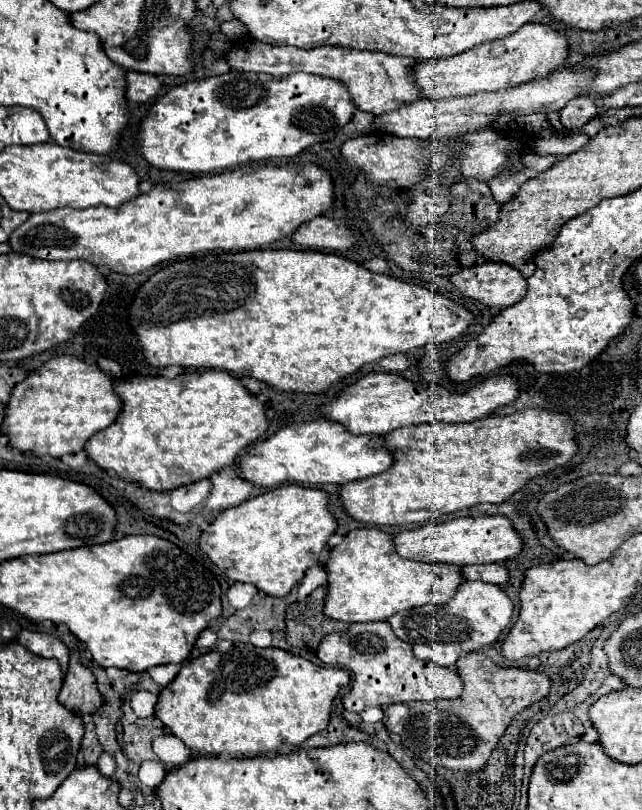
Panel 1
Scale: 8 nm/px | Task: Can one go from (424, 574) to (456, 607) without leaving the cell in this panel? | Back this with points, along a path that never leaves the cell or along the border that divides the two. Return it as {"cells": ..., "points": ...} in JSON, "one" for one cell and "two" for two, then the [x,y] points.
{"cells":"two","points":[[405,611],[429,604],[444,605],[444,603],[447,603],[454,597],[458,590],[458,585],[463,580],[478,580],[488,583]]}

